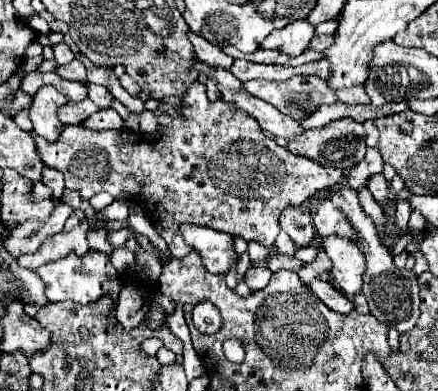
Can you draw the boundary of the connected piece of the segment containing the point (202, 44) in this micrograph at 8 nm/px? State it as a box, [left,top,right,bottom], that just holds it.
[189,32,233,68]

